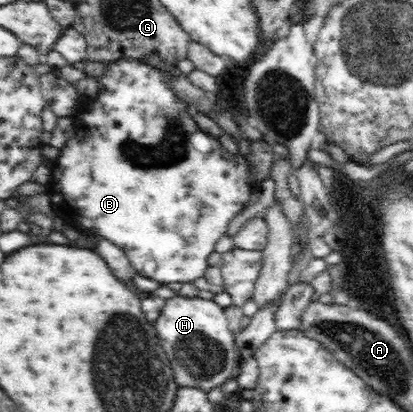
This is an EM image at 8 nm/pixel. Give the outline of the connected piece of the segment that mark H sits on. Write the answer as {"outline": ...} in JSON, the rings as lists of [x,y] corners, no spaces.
{"outline":[[[176,293],[174,298],[166,300],[166,306],[156,320],[156,332],[179,387],[210,392],[212,388],[239,376],[241,358],[237,338],[230,331],[224,311],[213,300],[203,300],[198,296],[183,298]]]}

